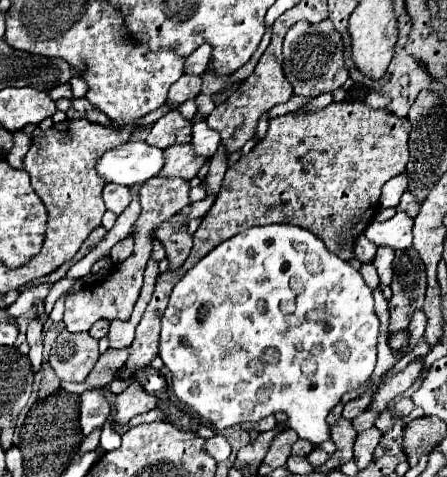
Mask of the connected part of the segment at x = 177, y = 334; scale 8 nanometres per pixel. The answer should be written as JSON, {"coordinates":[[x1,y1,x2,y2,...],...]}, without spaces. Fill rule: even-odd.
{"coordinates":[[266,225,252,227,236,237,220,243,212,249,198,265,194,265,184,279,180,279,170,295,166,313,162,317,162,333,160,333,160,357,164,365,172,371,174,393,176,397,190,405,200,417,208,419,216,429,226,429,244,421,260,421,272,413,284,411,290,417,290,429,294,429,300,439,310,441,312,445,320,445,330,439,330,425,326,417,334,405,340,403,342,395,350,389,360,387,372,375,376,367,376,343,378,343,378,315,374,311,374,297,368,285,364,283,360,271,356,271,348,261,342,261,336,253,328,251,328,247,308,229,296,225]]}

